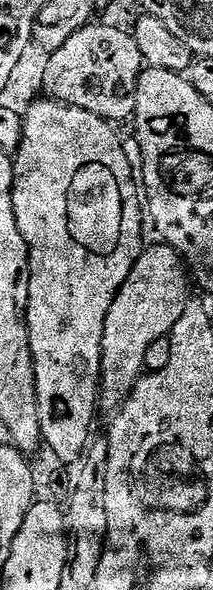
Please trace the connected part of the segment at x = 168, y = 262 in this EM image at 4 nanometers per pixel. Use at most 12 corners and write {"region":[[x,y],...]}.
{"region":[[148,244],[105,319],[99,405],[118,410],[192,300],[189,269]]}

